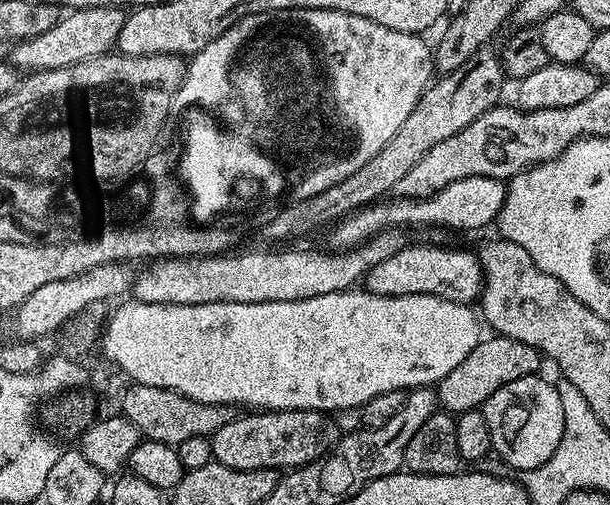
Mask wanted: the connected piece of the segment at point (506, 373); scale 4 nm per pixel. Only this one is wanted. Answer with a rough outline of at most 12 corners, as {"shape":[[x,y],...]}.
{"shape":[[482,337],[436,383],[442,411],[484,407],[540,371],[534,346]]}

